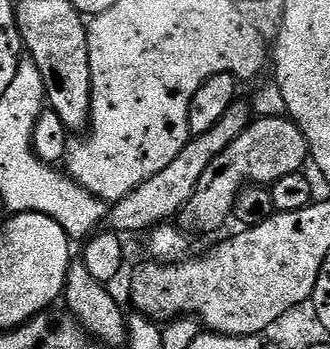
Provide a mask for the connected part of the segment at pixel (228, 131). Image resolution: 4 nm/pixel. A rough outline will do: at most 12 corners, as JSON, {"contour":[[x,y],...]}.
{"contour":[[233,102],[171,164],[112,203],[117,232],[176,219],[207,164],[249,127]]}

